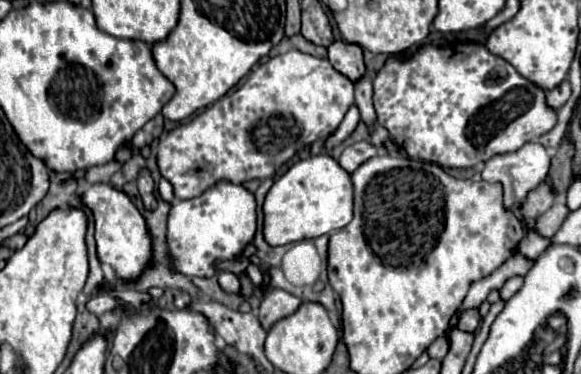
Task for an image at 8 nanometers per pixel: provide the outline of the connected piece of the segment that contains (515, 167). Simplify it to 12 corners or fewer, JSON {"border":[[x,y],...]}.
{"border":[[537,142],[485,162],[485,182],[499,182],[515,210],[549,176]]}

